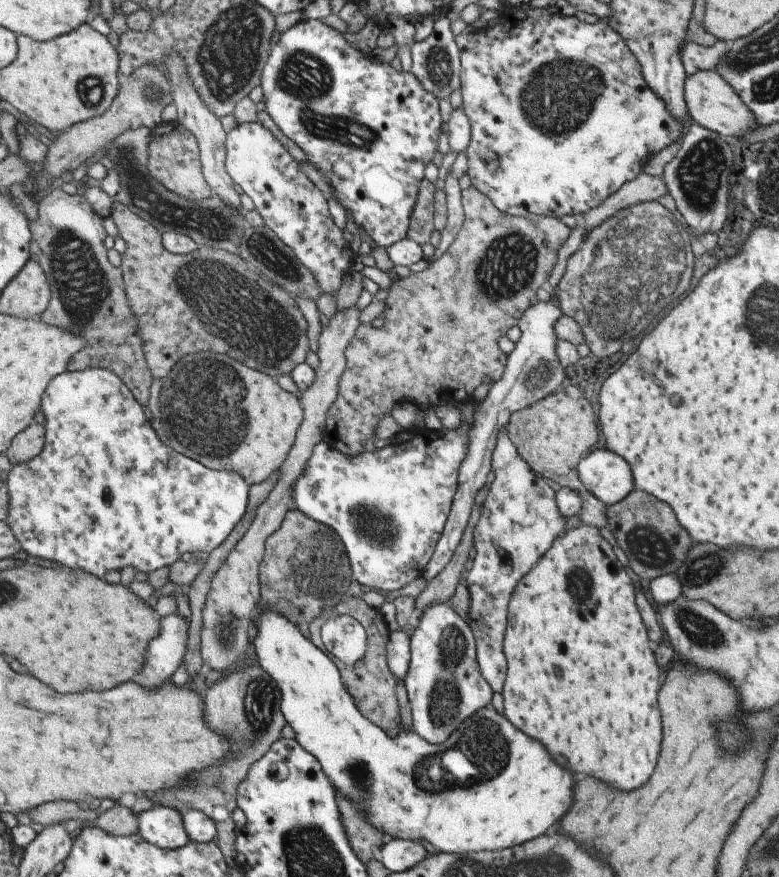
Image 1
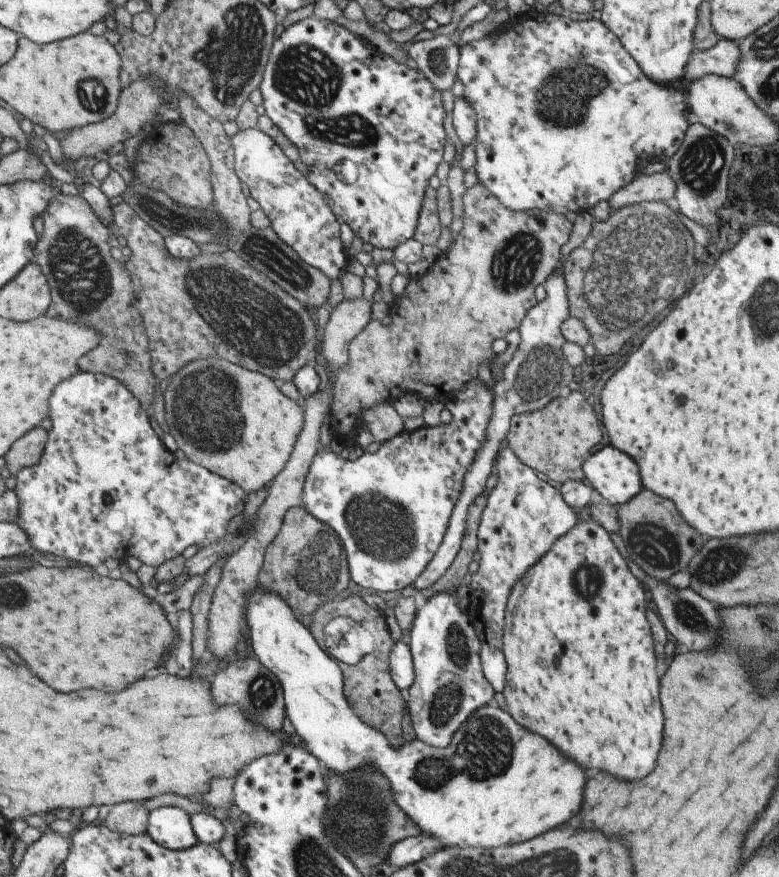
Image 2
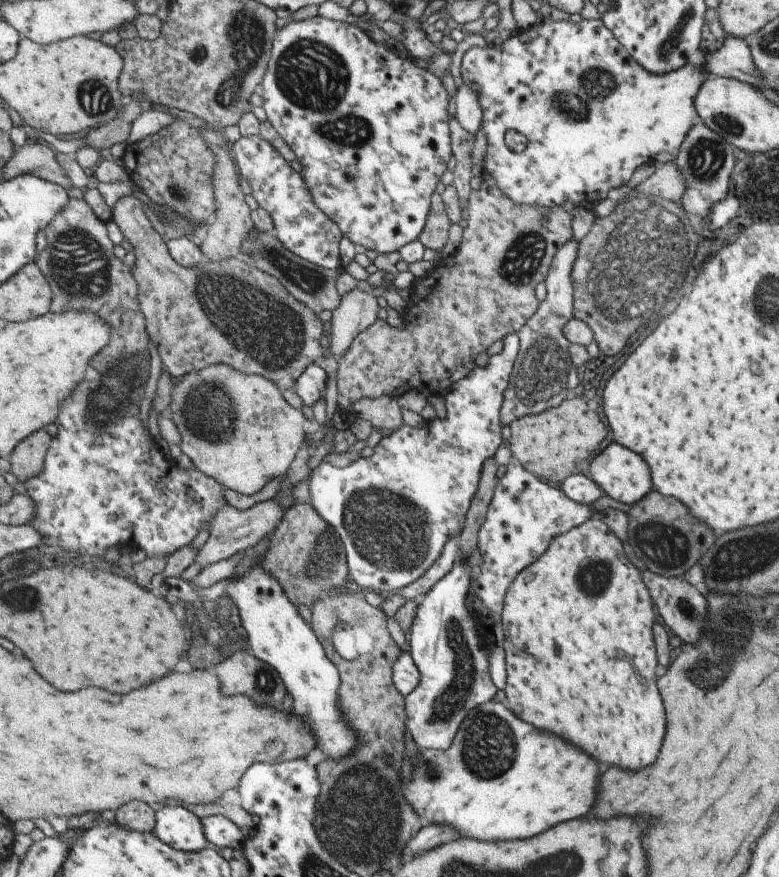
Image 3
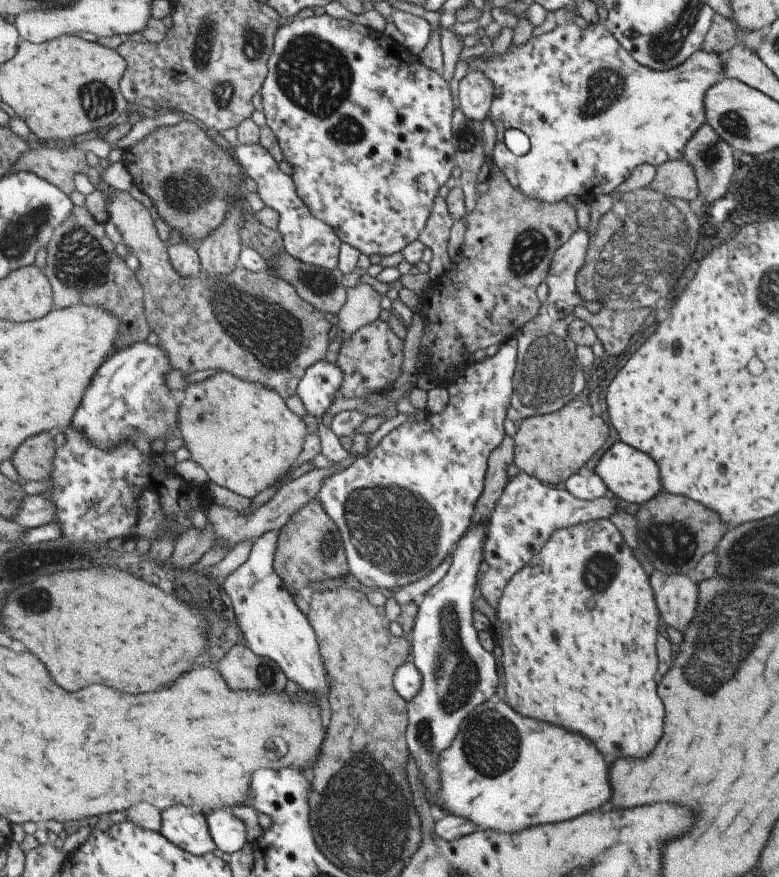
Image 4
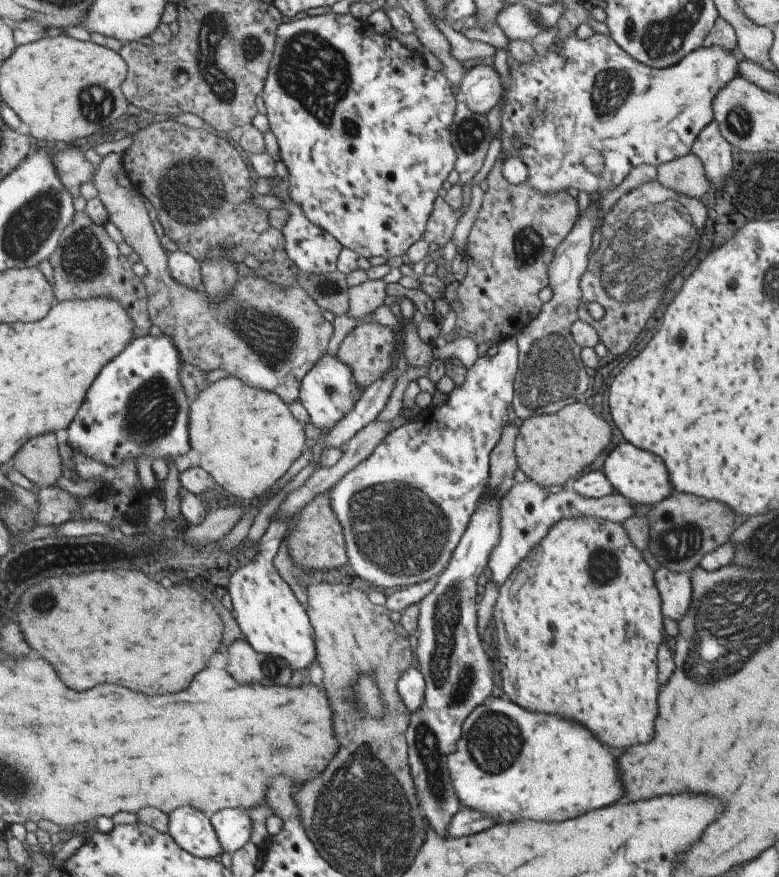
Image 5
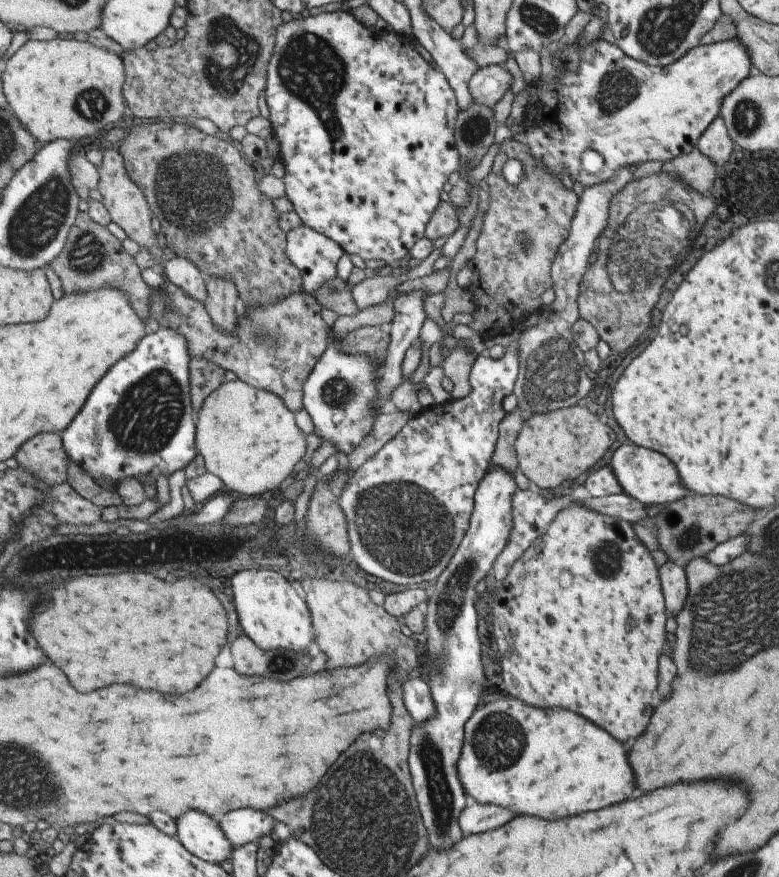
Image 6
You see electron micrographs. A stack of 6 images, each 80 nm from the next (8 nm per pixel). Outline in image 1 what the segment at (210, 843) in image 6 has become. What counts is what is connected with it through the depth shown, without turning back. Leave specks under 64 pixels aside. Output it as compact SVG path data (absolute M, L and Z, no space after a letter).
M155 806L139 814L139 826L139 834L163 850L180 849L191 841L185 828L184 814L176 808Z

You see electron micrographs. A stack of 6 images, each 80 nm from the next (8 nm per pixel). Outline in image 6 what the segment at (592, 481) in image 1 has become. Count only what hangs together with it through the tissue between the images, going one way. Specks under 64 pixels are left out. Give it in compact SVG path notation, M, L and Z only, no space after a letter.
M631 442L622 444L612 452L608 465L611 467L621 490L645 507L652 504L668 505L689 494L688 490L680 483L675 466L663 454L649 450L647 447L640 447Z

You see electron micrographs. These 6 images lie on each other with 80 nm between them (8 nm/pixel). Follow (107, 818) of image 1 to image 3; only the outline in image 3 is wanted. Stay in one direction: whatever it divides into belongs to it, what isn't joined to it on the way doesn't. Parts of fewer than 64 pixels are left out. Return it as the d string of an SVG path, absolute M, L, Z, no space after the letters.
M131 802L115 812L114 822L136 831L151 833L157 824L156 811L157 808L147 802Z

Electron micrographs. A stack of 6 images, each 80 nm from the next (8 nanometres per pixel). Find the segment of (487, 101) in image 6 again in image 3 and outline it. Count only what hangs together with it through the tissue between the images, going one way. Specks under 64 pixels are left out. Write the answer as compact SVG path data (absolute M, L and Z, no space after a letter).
M462 82L456 88L454 95L454 117L464 129L475 134L480 128L482 110L478 103L478 92L474 89L474 84Z

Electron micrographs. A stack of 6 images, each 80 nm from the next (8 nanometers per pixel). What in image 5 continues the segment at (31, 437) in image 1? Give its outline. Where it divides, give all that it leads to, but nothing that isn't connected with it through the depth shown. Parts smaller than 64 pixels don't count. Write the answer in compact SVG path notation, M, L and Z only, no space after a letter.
M55 433L28 440L13 459L16 470L41 489L53 487L63 476L63 460Z

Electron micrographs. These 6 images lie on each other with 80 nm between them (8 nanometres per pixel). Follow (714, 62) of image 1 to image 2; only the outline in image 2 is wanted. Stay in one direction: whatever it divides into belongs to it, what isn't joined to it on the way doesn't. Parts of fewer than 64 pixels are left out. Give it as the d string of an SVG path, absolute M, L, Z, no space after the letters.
M720 38L709 50L699 51L691 62L686 62L684 76L687 82L705 75L733 77L740 59L737 41Z

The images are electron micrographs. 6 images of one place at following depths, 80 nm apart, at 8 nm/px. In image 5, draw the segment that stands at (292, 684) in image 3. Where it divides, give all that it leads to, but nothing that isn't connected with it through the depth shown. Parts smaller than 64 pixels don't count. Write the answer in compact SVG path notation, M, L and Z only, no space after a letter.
M281 517L271 520L259 541L260 551L247 566L241 567L229 578L228 592L233 602L233 616L237 620L244 638L252 643L257 652L277 654L297 668L307 668L317 662L316 630L308 609L299 602L295 592L278 570L275 556L289 530L287 521Z

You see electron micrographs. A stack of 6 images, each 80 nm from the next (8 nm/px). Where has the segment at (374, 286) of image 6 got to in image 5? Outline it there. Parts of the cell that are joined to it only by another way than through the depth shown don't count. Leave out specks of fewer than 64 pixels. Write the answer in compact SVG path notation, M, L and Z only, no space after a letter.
M367 279L361 284L350 287L350 310L347 316L363 322L377 306L381 306L387 298L387 284L382 279Z

